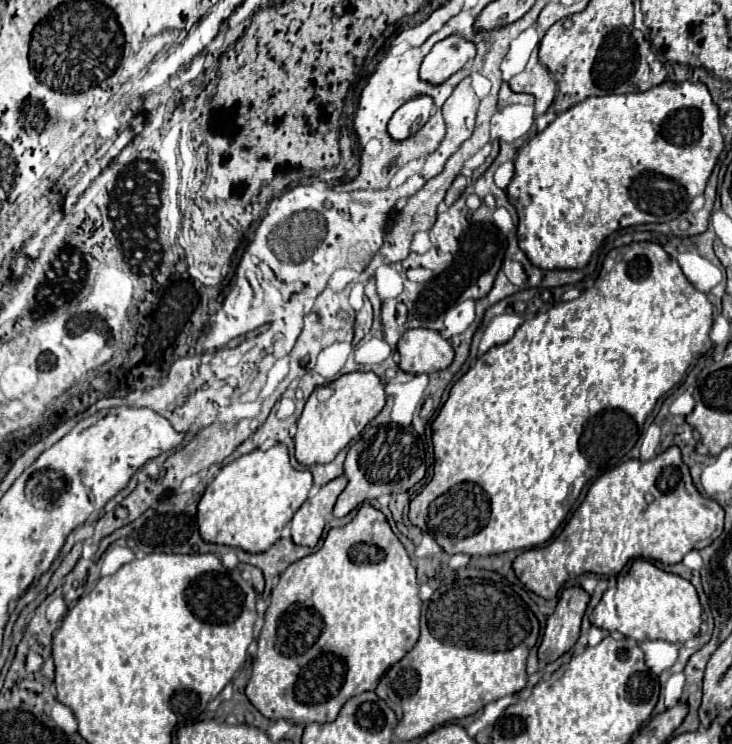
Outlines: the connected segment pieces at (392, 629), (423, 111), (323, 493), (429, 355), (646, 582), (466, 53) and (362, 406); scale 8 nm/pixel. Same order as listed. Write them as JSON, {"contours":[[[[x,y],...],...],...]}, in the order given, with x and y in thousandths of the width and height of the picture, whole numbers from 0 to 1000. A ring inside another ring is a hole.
{"contours":[[[[495,677],[492,685],[486,688],[486,694],[467,710],[454,710],[443,726],[443,734],[423,747],[415,747],[410,753],[404,753],[404,758],[396,758],[385,774],[380,788],[372,793],[372,809],[363,820],[363,836],[361,844],[355,849],[352,858],[352,879],[350,887],[344,892],[344,909],[342,917],[336,922],[336,935],[339,941],[369,968],[396,968],[404,973],[415,973],[415,970],[456,970],[464,952],[470,949],[470,944],[486,933],[495,933],[500,927],[511,927],[519,917],[519,911],[525,909],[525,903],[538,895],[544,887],[549,887],[549,882],[566,871],[571,855],[574,855],[574,815],[577,806],[571,801],[571,782],[568,782],[568,763],[552,737],[552,731],[544,726],[544,720],[536,715],[527,694],[514,685],[505,677]]],[[[566,129],[563,134],[552,137],[536,156],[533,167],[530,167],[530,177],[538,188],[552,188],[557,185],[563,177],[574,175],[582,161],[587,159],[593,148],[593,134],[590,129]]],[[[464,640],[445,653],[434,659],[434,664],[423,667],[402,691],[396,710],[399,710],[399,726],[413,734],[432,734],[443,707],[445,707],[445,694],[454,688],[464,661],[473,656],[475,645],[473,640]]],[[[587,441],[555,444],[544,460],[546,495],[563,503],[590,503],[607,497],[620,484],[620,468],[601,446]]],[[[872,750],[858,769],[843,781],[840,790],[824,798],[818,812],[806,827],[806,836],[833,851],[846,849],[852,855],[877,860],[910,860],[918,866],[934,866],[956,849],[959,815],[951,790],[929,777],[896,763],[891,755]]],[[[617,46],[593,59],[577,83],[574,105],[590,113],[607,110],[650,75],[650,59],[631,46]]],[[[478,500],[467,503],[462,511],[451,516],[459,527],[445,540],[432,535],[432,527],[418,538],[415,554],[407,562],[407,581],[402,586],[404,594],[404,618],[410,624],[443,624],[454,621],[464,605],[470,605],[492,581],[500,575],[505,565],[511,565],[527,543],[525,513],[511,500]]]]}

